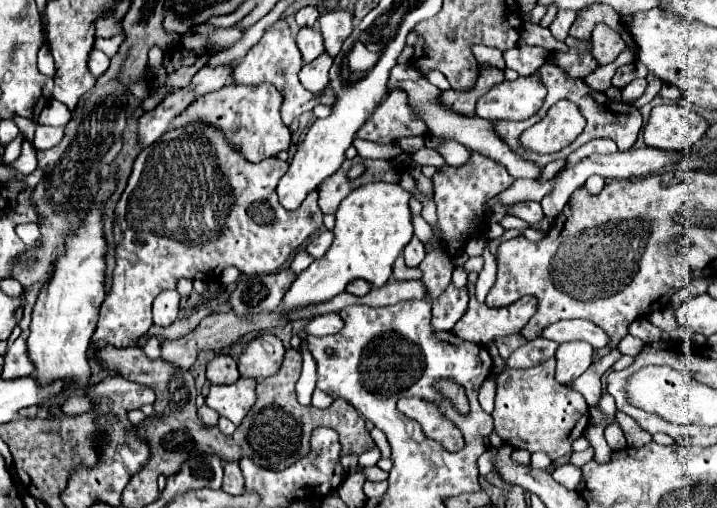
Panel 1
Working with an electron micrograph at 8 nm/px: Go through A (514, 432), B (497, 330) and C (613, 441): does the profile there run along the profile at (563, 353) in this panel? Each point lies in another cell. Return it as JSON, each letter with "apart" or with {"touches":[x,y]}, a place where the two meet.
{"A":{"touches":[556,374]},"B":"apart","C":"apart"}

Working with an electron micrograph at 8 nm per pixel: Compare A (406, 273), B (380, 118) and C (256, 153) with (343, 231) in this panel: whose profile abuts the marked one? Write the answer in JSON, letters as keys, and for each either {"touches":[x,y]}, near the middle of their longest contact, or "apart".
{"A":{"touches":[392,267]},"B":"apart","C":"apart"}

